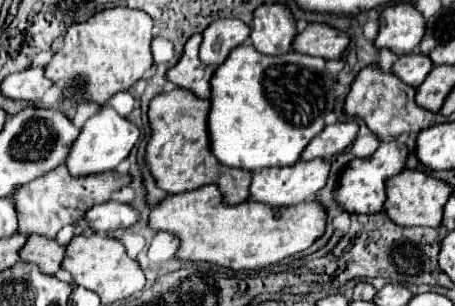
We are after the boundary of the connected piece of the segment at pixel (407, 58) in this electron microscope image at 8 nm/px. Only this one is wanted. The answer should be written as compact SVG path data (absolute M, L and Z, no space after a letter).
M411 53L411 55L403 55L395 61L393 65L393 75L399 75L399 79L411 87L417 87L423 83L423 79L427 77L427 73L433 69L433 63L427 55L419 55L419 53Z

